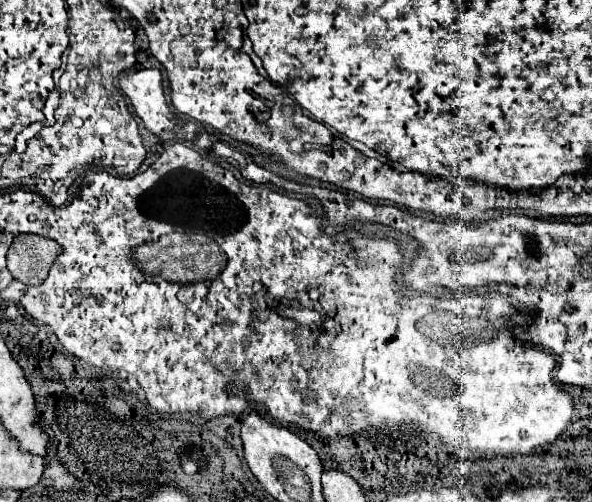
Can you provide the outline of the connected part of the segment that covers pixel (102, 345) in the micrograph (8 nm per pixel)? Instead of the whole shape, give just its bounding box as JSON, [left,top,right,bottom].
[45,142,575,454]

